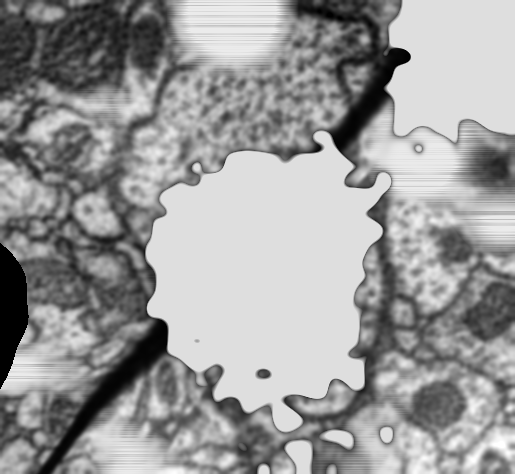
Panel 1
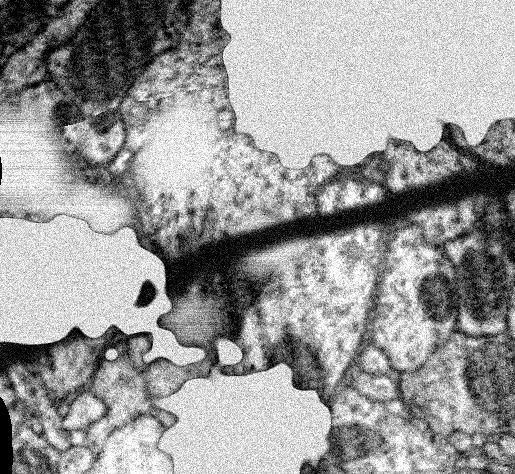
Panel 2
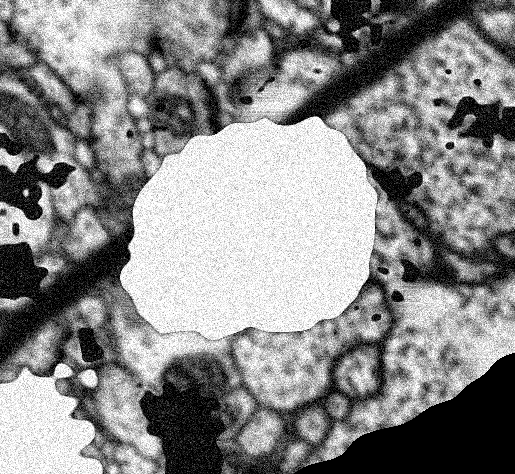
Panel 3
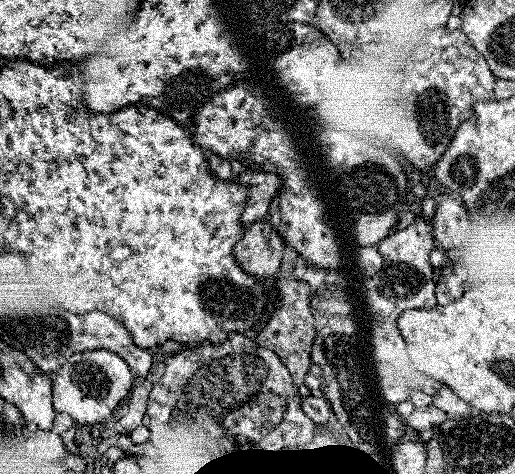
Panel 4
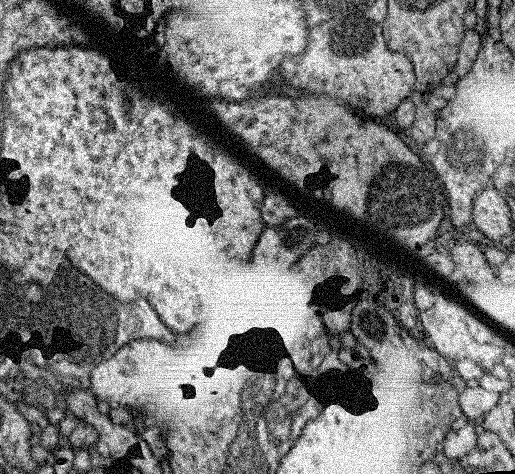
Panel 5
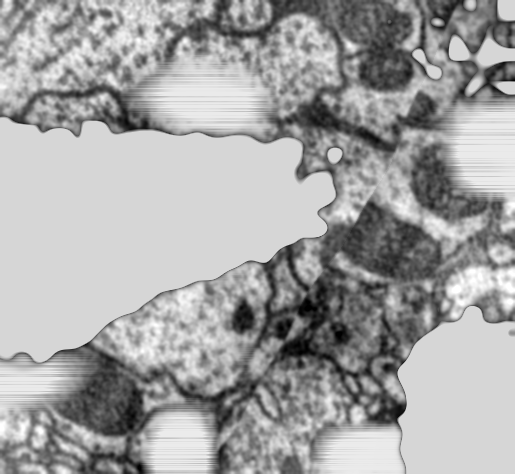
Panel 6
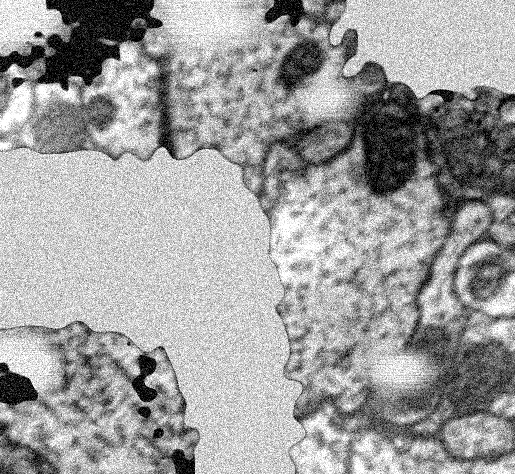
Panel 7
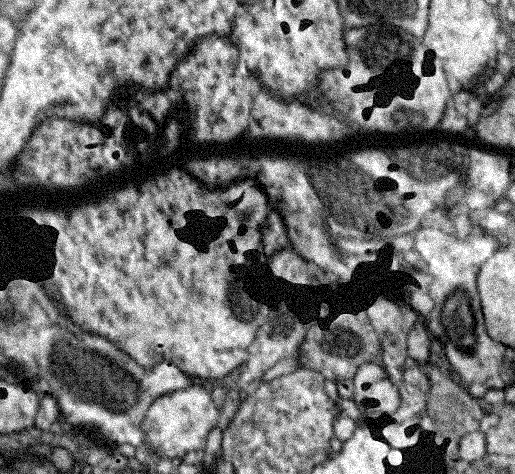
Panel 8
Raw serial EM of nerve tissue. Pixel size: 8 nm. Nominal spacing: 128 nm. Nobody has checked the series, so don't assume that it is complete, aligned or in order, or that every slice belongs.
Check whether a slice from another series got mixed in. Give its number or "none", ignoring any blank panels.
none

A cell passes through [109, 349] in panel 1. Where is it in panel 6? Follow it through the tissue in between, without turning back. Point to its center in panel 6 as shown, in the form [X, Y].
[351, 337]

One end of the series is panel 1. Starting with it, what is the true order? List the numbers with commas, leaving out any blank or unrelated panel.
1, 7, 4, 2, 5, 6, 8, 3

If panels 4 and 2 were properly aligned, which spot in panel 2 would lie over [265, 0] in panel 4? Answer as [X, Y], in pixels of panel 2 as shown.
[477, 278]

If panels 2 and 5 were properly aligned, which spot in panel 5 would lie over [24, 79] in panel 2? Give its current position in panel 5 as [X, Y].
[90, 402]

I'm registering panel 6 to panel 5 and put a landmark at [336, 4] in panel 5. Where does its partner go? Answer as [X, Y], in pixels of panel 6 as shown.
[361, 41]

